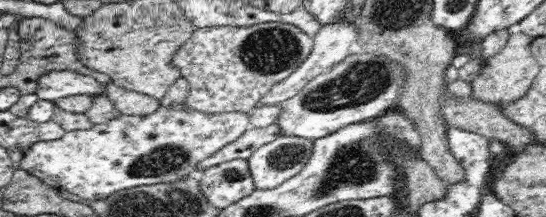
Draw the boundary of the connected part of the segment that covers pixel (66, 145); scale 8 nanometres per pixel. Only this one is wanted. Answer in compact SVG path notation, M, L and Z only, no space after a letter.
M186 106L159 109L151 115L121 114L116 119L85 130L67 131L61 139L34 143L19 168L54 189L68 190L82 199L96 201L120 190L154 183L174 183L189 177L198 163L221 151L248 127L248 114L206 114Z

